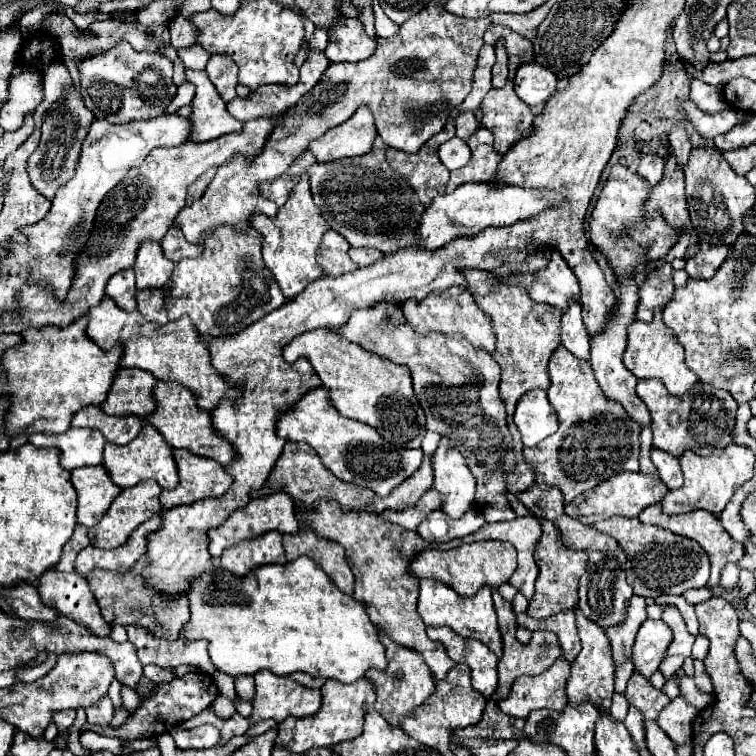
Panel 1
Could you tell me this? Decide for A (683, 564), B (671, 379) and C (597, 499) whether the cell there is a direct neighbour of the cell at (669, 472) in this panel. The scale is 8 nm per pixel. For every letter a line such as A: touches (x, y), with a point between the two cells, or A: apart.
A: apart
B: apart
C: touches (663, 482)

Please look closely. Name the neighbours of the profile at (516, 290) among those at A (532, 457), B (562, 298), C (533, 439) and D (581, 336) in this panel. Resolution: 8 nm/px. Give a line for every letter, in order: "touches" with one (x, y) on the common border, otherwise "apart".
A: touches (547, 366)
B: touches (540, 301)
C: touches (515, 410)
D: touches (560, 327)

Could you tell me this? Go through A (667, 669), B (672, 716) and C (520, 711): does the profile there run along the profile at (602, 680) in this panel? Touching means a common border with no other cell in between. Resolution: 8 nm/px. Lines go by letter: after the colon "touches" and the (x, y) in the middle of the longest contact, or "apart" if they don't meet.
A: apart
B: apart
C: touches (565, 683)

